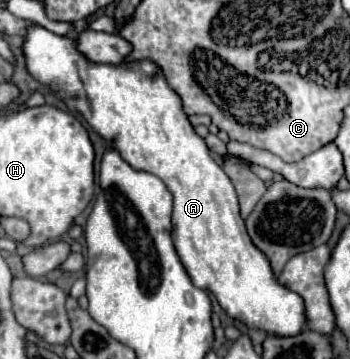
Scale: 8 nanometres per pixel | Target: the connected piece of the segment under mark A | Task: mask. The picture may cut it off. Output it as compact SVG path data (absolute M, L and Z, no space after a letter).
M43 27L29 29L23 43L23 51L27 55L27 69L35 79L65 97L67 105L77 109L107 143L115 145L115 149L133 169L153 173L167 185L169 193L173 195L171 235L179 259L187 269L191 281L197 287L211 291L221 309L229 315L229 319L239 321L247 329L259 329L273 337L301 335L307 329L303 297L275 279L267 255L253 245L245 229L245 221L241 219L239 197L231 179L227 177L223 167L211 157L205 141L193 131L191 123L187 121L187 115L181 109L181 99L177 97L177 93L169 89L161 75L155 75L157 67L151 61L141 61L135 65L121 63L117 67L87 63L87 59L75 49L73 39L59 37Z

